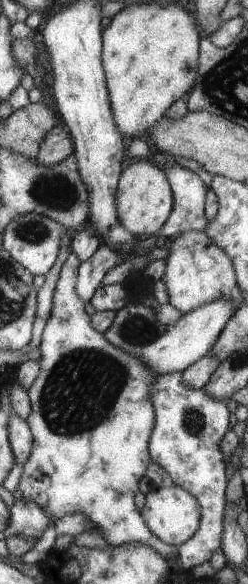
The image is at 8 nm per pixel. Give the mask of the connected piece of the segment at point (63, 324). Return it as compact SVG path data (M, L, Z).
M69 252L67 259L63 261L60 267L60 272L55 284L55 289L52 295L52 304L49 313L49 317L46 319L38 349L40 351L40 357L38 362L38 375L33 380L33 383L26 391L28 398L30 399L30 412L25 421L30 429L32 435L32 448L29 457L22 465L22 471L18 480L17 489L22 493L23 500L29 500L35 502L47 516L54 519L59 519L61 516L80 513L91 520L95 527L99 529L99 533L102 535L103 541L111 546L120 546L121 544L141 544L153 549L161 557L168 560L174 558L178 554L178 546L170 546L163 543L160 539L154 536L153 532L149 531L149 528L145 525L143 519L141 519L140 511L135 508L133 504L133 496L137 493L137 481L144 475L147 465L149 465L150 457L148 454L148 437L150 436L152 425L154 424L154 409L150 400L151 385L154 377L159 374L154 374L146 365L142 362L129 356L123 350L111 345L103 334L97 333L90 324L89 316L82 309L83 301L75 293L76 277L80 261L78 257L75 257L73 252Z

